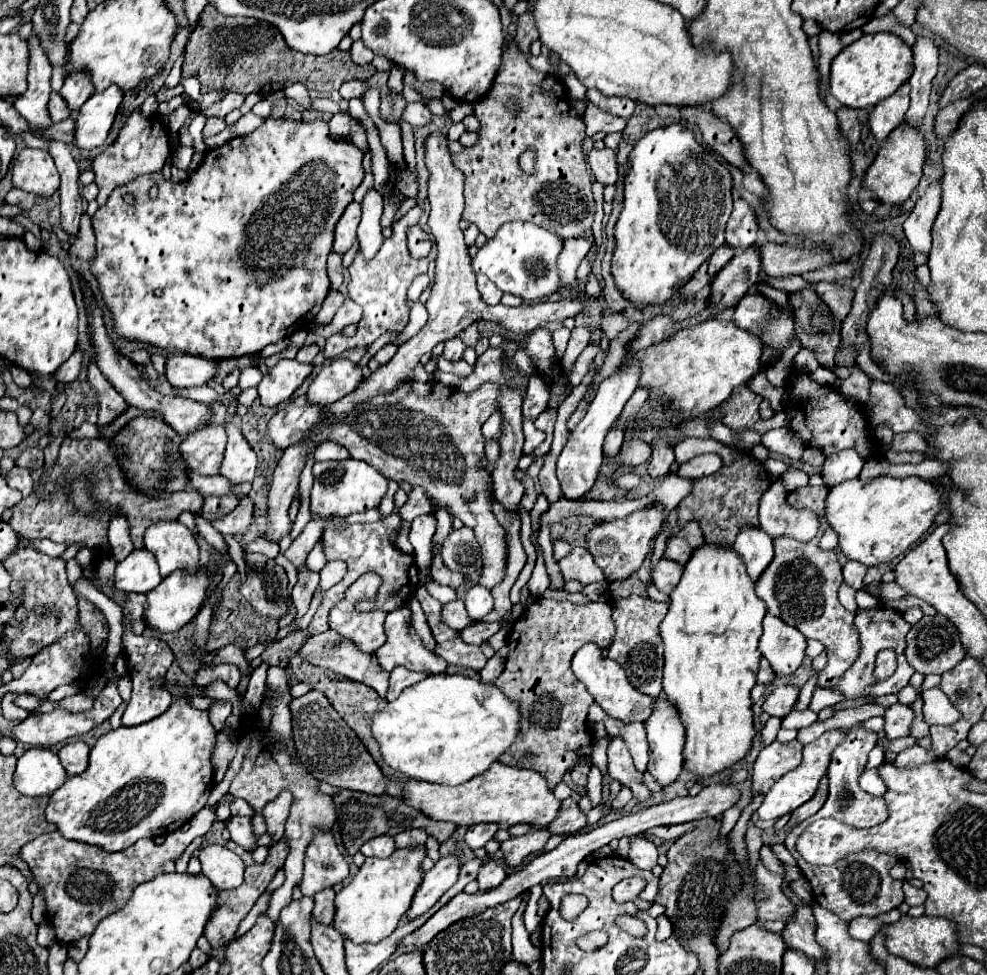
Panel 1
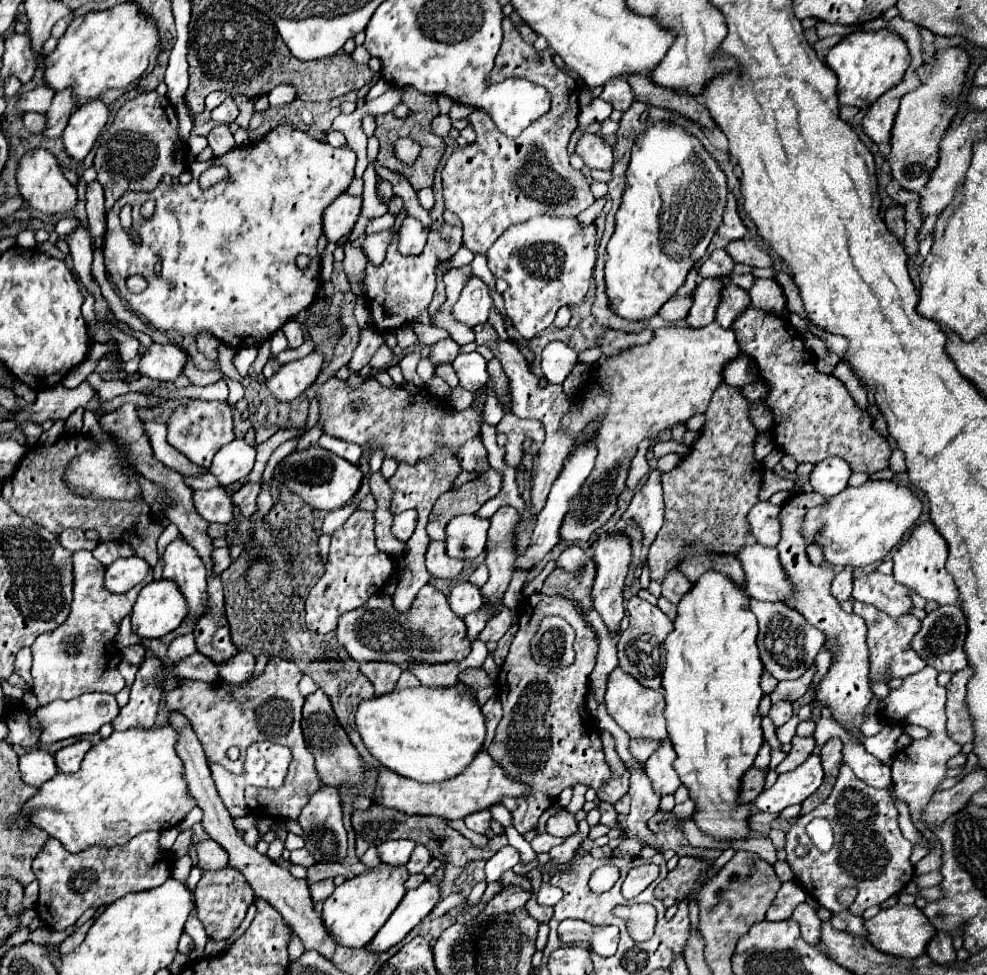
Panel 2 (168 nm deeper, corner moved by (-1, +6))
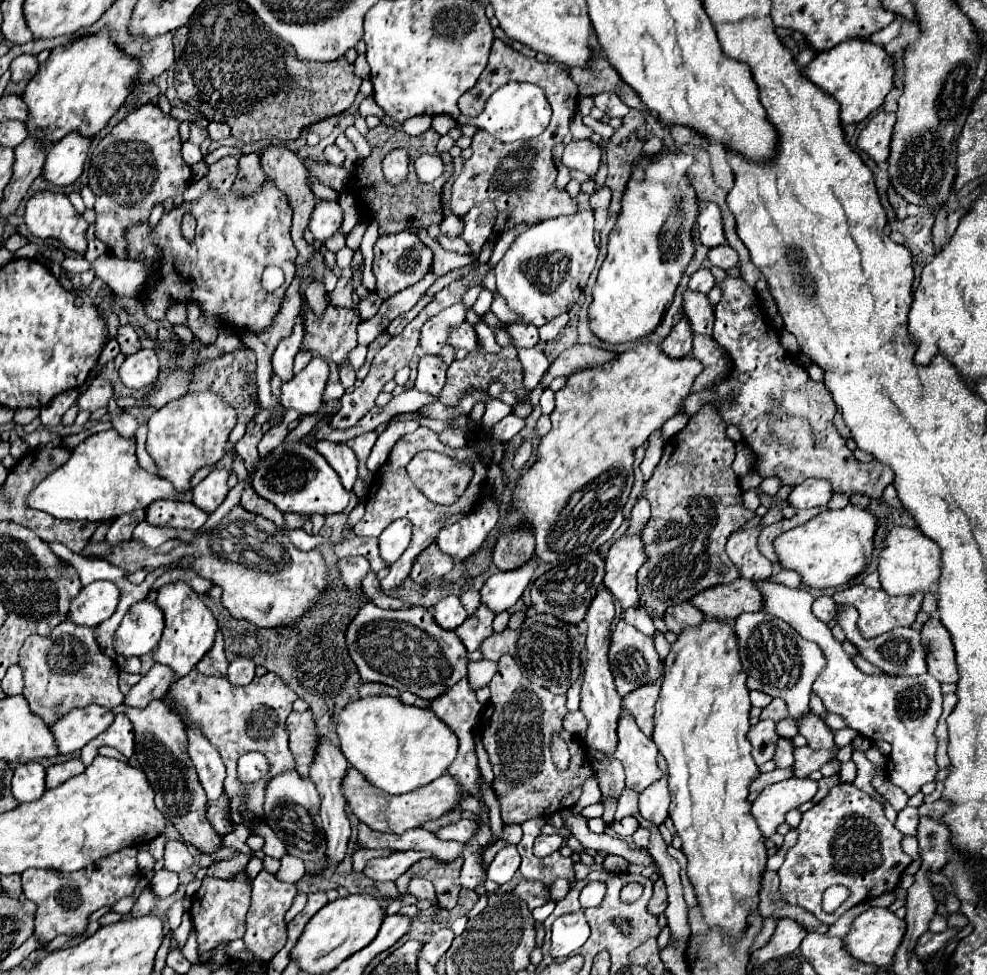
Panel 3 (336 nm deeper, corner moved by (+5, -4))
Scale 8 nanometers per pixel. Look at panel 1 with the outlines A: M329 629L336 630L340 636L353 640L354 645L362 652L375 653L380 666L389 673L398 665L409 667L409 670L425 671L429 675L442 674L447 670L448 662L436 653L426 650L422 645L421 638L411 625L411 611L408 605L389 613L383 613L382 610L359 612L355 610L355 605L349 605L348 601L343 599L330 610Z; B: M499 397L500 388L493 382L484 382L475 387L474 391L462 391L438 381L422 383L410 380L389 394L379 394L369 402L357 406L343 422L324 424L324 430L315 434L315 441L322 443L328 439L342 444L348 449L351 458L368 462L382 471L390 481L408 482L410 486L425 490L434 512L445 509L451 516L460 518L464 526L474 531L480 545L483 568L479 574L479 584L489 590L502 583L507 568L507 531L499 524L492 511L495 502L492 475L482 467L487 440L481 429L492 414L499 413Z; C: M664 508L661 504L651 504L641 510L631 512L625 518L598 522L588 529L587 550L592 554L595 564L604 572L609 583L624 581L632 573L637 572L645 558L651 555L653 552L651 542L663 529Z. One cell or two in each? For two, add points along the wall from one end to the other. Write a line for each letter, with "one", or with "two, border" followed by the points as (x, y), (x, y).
A: two, border (387, 613), (382, 621), (384, 640), (376, 648), (375, 652)
B: one
C: one

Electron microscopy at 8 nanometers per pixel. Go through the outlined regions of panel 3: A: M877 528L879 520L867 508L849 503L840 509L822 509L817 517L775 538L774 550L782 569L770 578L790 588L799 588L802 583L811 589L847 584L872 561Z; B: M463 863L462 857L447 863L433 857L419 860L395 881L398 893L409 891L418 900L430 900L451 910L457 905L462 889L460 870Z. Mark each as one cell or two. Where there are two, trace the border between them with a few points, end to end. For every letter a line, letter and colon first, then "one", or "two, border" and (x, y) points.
A: two, border (782, 569), (794, 570), (801, 577), (802, 582)
B: two, border (408, 890), (407, 883), (413, 876), (425, 877), (435, 890), (436, 902)

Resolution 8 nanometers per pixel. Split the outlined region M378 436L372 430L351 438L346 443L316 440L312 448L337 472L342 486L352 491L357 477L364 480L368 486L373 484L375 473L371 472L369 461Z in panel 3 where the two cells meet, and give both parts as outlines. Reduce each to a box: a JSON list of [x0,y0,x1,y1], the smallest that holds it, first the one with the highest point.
[[346,430,379,486],[312,440,358,491]]

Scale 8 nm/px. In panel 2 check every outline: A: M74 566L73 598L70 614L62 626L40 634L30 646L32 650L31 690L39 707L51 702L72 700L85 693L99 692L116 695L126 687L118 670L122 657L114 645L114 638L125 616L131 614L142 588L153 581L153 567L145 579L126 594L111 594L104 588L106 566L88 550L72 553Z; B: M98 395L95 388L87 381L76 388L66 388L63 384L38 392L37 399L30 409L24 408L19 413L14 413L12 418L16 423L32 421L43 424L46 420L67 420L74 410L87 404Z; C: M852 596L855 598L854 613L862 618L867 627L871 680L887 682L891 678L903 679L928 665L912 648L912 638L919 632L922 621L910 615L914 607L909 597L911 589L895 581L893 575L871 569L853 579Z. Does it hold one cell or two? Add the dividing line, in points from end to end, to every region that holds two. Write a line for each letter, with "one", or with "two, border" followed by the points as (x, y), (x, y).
A: one
B: one
C: two, border (855, 601), (860, 600), (870, 603), (891, 618), (909, 615)

